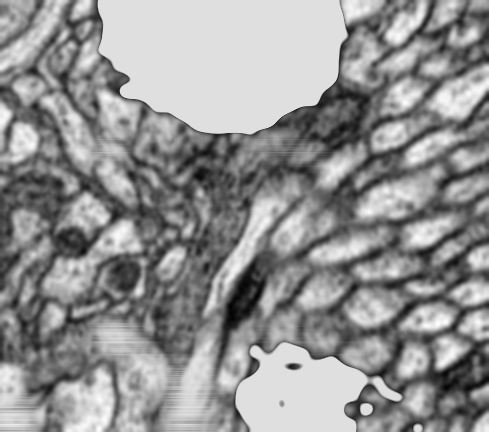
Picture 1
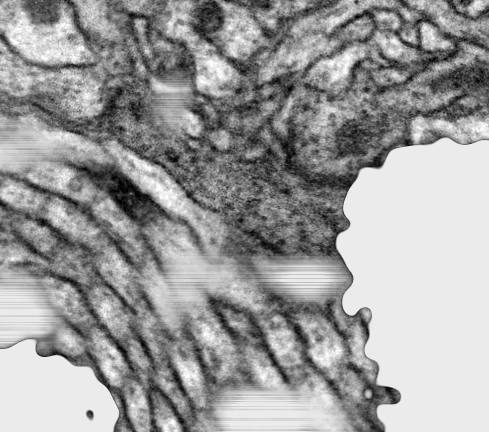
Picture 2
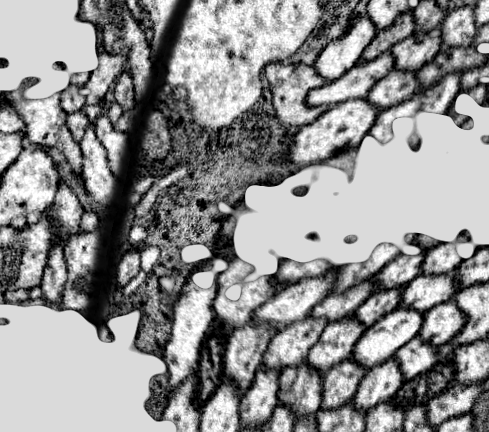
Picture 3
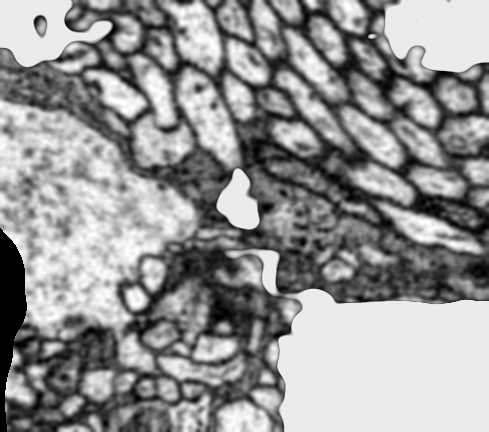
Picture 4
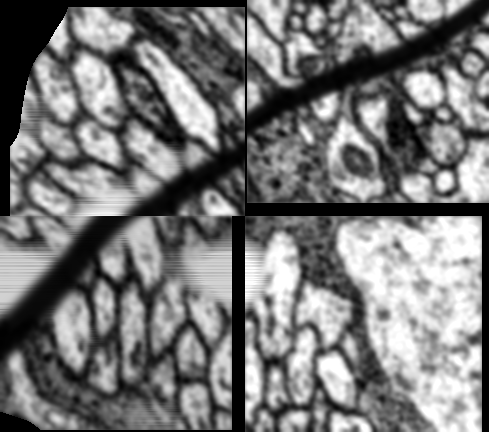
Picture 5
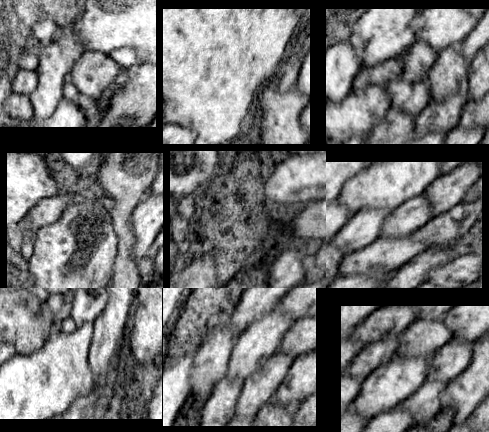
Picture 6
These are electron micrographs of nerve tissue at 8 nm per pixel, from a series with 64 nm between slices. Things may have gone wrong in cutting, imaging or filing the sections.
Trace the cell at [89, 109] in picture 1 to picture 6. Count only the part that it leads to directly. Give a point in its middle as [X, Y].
[18, 106]

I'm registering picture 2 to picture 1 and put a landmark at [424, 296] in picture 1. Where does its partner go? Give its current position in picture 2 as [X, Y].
[136, 368]

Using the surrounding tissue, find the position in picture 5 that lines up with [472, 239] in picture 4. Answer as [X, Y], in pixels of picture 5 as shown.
[160, 79]

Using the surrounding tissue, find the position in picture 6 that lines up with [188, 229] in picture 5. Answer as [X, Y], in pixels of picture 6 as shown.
[322, 259]

